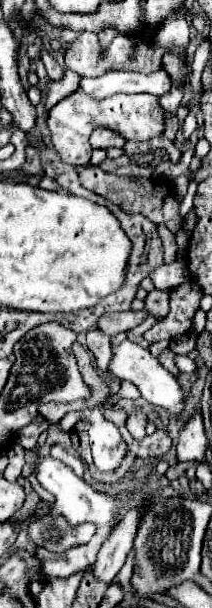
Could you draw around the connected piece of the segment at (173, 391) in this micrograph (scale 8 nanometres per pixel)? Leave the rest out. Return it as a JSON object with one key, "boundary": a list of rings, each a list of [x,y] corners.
{"boundary":[[[124,340],[114,350],[114,356],[112,356],[110,364],[108,364],[108,370],[118,378],[136,384],[140,394],[142,394],[142,398],[148,404],[152,404],[156,408],[162,408],[168,416],[174,416],[174,418],[182,416],[182,412],[184,412],[184,390],[182,390],[182,386],[156,358],[150,356],[150,352],[146,348],[140,348],[138,344],[132,344],[130,340]]]}

